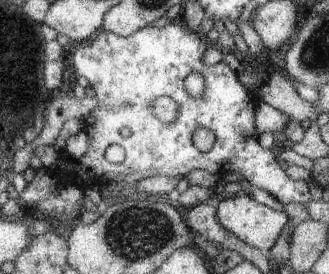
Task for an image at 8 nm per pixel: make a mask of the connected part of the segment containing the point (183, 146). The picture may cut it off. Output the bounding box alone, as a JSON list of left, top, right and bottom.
[27,20,310,226]

